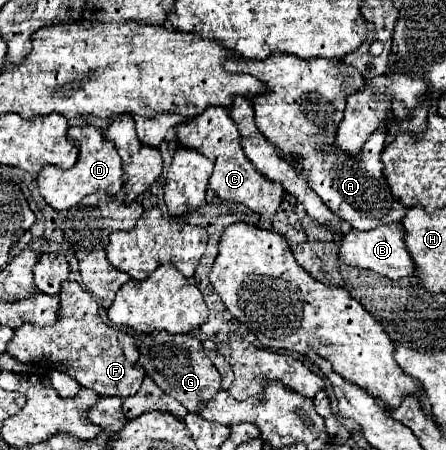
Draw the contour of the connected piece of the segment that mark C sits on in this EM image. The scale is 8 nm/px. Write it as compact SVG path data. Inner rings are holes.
M207 107L201 115L189 119L187 123L177 125L175 137L179 145L185 145L187 149L195 149L215 163L213 175L209 179L209 187L215 191L219 199L241 203L259 215L275 215L279 211L285 193L281 183L273 183L255 171L255 167L251 165L251 161L245 157L241 149L239 131L225 107Z

